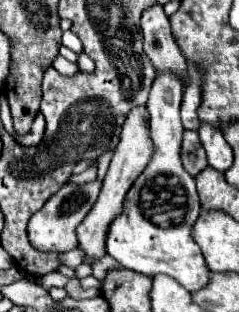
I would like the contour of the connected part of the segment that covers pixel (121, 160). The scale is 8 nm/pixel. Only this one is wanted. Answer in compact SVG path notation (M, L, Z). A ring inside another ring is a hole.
M139 106L139 108L133 108L131 114L127 116L127 120L123 124L123 130L121 130L121 140L119 140L117 148L113 150L113 160L111 160L111 166L109 166L107 176L103 180L101 194L99 194L95 206L91 208L91 212L87 214L87 218L77 228L79 246L87 254L87 264L91 264L99 256L105 256L105 238L107 238L109 224L123 212L125 194L129 192L129 188L135 182L135 178L145 170L145 166L147 166L147 162L151 158L153 144L151 144L151 138L149 138L149 124L143 118L145 110L147 110L145 106Z

